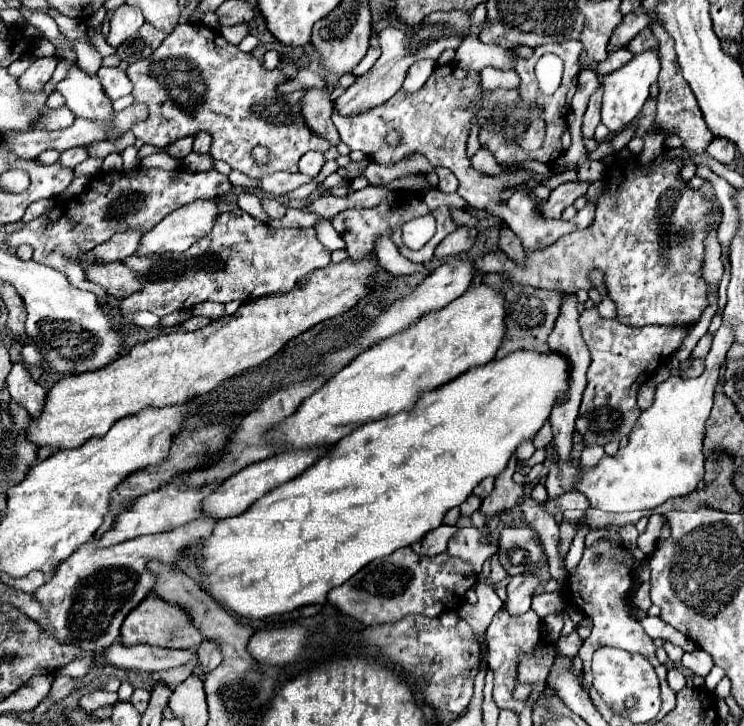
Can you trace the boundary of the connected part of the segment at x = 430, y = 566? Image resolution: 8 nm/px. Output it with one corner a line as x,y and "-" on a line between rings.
406,546
406,550
396,550
390,558
370,562
370,566
354,574
350,582
344,582
338,590
330,590
330,602
366,626
394,624
408,614
440,618
440,614
460,608
466,600
466,592
476,582
478,574
466,560
450,556
448,552
438,556
420,556

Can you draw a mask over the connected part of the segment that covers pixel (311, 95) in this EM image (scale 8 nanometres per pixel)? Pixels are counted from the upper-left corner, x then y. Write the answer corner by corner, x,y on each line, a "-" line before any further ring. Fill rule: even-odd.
308,88
306,96
304,96
304,118
306,124
324,140
330,142
330,146
338,146
340,144
340,134
336,130
336,126
330,120
332,114
332,100
328,98
328,94
324,90
318,88

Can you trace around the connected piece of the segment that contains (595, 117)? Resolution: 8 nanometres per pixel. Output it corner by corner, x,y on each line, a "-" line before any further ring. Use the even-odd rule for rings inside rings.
602,86
590,96
590,104
588,104
588,110
584,114
582,134
586,138
594,138
594,130
600,124
600,100
602,100

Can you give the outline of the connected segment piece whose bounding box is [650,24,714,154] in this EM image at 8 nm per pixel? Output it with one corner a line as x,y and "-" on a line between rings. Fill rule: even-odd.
650,24
650,28
654,30
654,36
660,42
658,54
660,54
660,76
658,76
658,84
660,84
660,94
658,94
658,114
656,114
656,122
658,128
666,134
678,134
684,140
684,148
690,154
704,154
706,146
710,144
710,140
714,138
700,114
700,106
688,86
688,82
682,78
682,72
678,72
678,62
676,62
676,54
674,54
674,40
666,34
666,30
662,30
660,24

